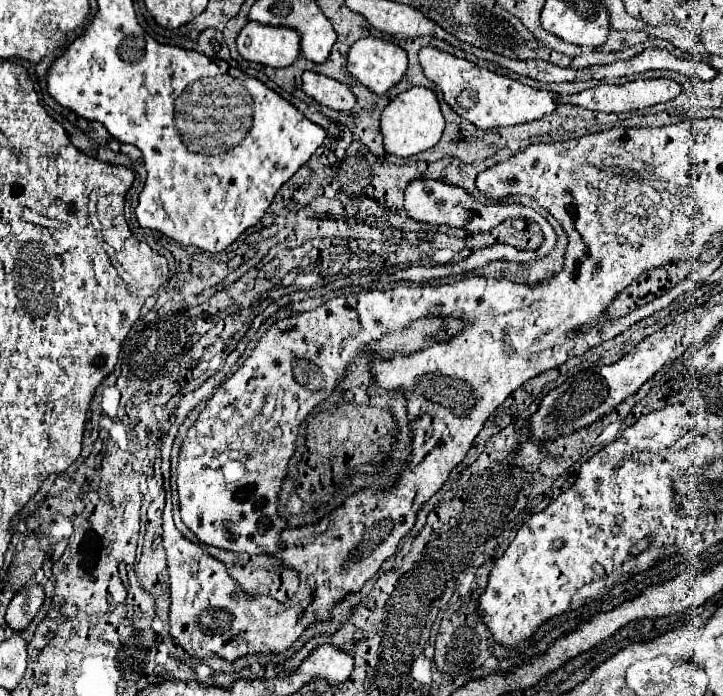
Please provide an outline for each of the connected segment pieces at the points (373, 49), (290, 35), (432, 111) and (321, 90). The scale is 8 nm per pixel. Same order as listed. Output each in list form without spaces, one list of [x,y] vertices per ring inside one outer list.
[[[365,37],[349,49],[349,73],[375,95],[385,95],[407,71],[407,53],[389,41]]]
[[[249,21],[237,37],[237,51],[247,61],[269,67],[287,67],[301,53],[299,33],[291,31],[291,27],[267,27]]]
[[[415,87],[405,93],[399,93],[381,113],[381,133],[383,133],[385,153],[403,159],[409,159],[417,153],[435,147],[443,135],[443,129],[445,129],[445,119],[439,109],[437,95],[425,87]]]
[[[315,71],[303,73],[303,91],[321,105],[331,107],[335,111],[345,111],[355,107],[355,95],[349,91],[345,83],[339,83]]]

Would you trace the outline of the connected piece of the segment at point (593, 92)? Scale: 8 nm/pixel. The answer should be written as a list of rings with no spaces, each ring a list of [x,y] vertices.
[[[637,79],[631,83],[623,85],[599,85],[575,95],[565,95],[557,97],[557,103],[569,103],[569,105],[579,105],[591,111],[601,111],[601,113],[627,113],[627,111],[637,111],[637,109],[647,109],[657,103],[665,103],[675,99],[681,93],[681,87],[671,81],[671,79]]]

